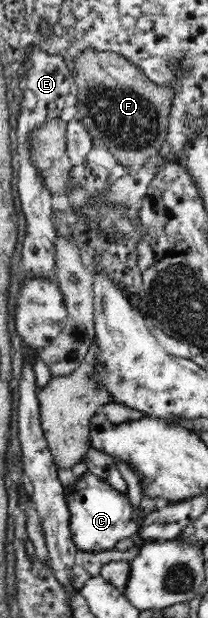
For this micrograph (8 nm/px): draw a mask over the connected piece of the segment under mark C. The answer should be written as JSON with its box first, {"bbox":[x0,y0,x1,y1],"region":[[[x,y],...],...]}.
{"bbox":[65,472,142,553],"region":[[[90,472],[81,475],[71,490],[72,493],[65,496],[70,510],[73,542],[79,551],[100,553],[114,550],[118,541],[138,534],[142,515],[134,510],[127,493],[119,492]]]}

